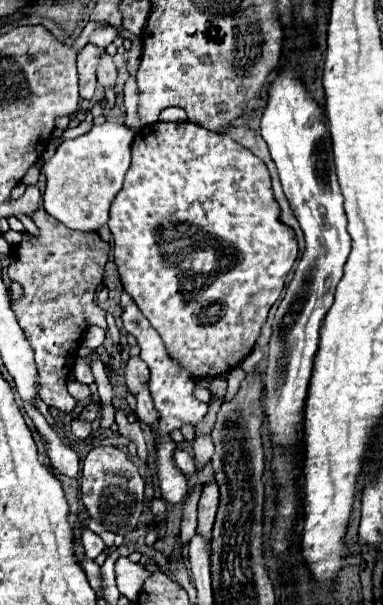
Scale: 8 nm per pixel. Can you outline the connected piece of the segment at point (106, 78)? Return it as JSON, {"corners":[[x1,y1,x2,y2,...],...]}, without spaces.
{"corners":[[108,54,104,60,100,60,98,84,104,88,114,88,114,84,116,84,116,66,112,64,112,58]]}

